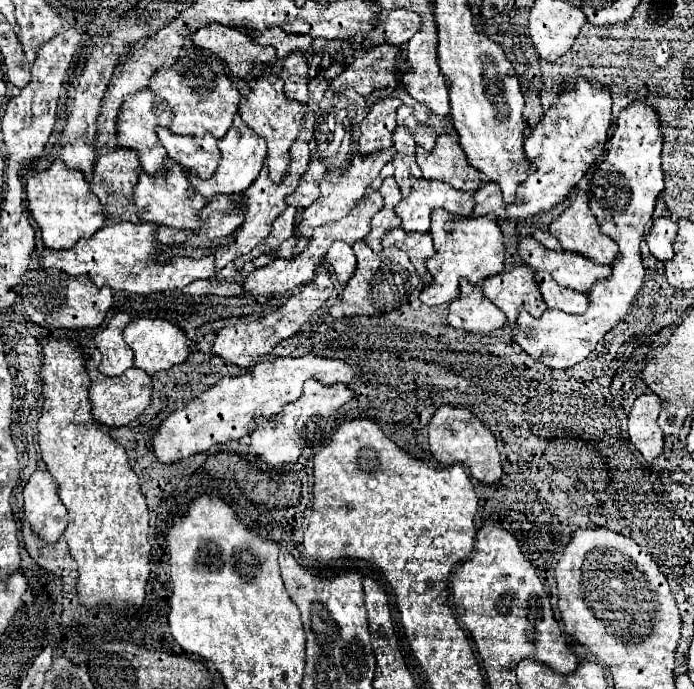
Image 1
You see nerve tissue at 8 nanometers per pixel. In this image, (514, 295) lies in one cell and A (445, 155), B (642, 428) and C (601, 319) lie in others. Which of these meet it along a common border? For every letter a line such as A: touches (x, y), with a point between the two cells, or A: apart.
A: apart
B: apart
C: touches (529, 313)

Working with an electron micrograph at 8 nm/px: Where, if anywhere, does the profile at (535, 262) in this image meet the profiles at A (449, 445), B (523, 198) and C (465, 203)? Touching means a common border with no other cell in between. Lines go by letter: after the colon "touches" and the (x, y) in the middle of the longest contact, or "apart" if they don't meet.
A: apart
B: apart
C: apart

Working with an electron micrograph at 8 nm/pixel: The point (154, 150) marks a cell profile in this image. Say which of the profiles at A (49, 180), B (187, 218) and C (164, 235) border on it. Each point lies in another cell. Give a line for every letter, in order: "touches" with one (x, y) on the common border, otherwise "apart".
A: apart
B: touches (156, 175)
C: apart

